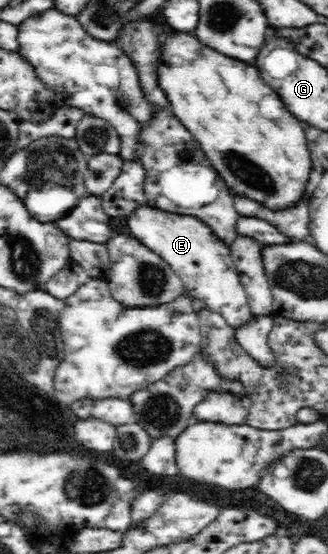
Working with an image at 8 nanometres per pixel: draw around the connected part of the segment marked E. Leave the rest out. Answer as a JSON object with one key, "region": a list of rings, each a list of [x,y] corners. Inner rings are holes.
{"region":[[[145,204],[127,215],[127,228],[131,236],[156,252],[180,276],[187,294],[193,294],[191,298],[205,302],[210,311],[220,314],[232,328],[240,330],[251,324],[253,314],[230,255],[231,249],[205,222],[193,215],[177,215]]]}

